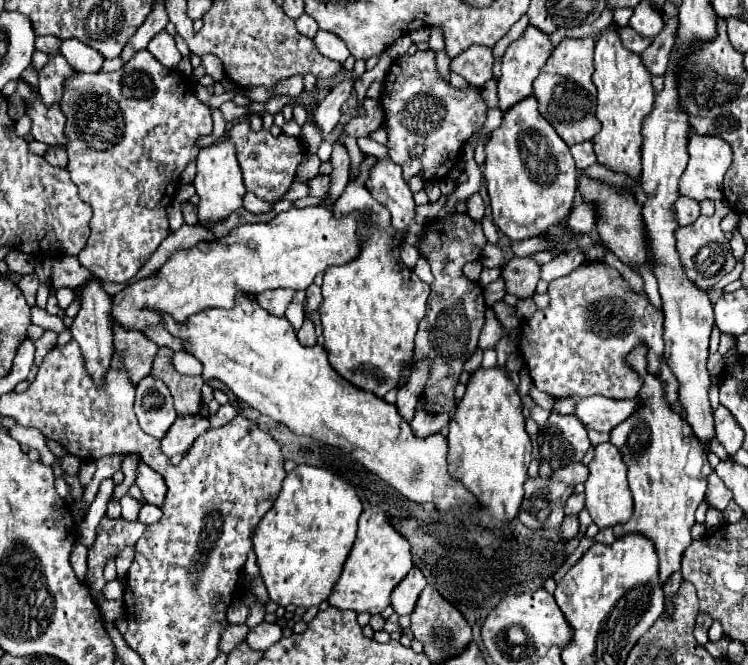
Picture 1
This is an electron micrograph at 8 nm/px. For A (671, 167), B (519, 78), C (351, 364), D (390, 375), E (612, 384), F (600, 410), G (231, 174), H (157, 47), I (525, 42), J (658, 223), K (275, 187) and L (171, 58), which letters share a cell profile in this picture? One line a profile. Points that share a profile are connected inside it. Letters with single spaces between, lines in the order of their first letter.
A J
B I
C D
E
F
G
H L
K

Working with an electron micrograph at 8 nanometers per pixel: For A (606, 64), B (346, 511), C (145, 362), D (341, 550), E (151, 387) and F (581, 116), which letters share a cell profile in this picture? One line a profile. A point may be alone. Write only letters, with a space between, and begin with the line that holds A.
A
B D
C
E
F

